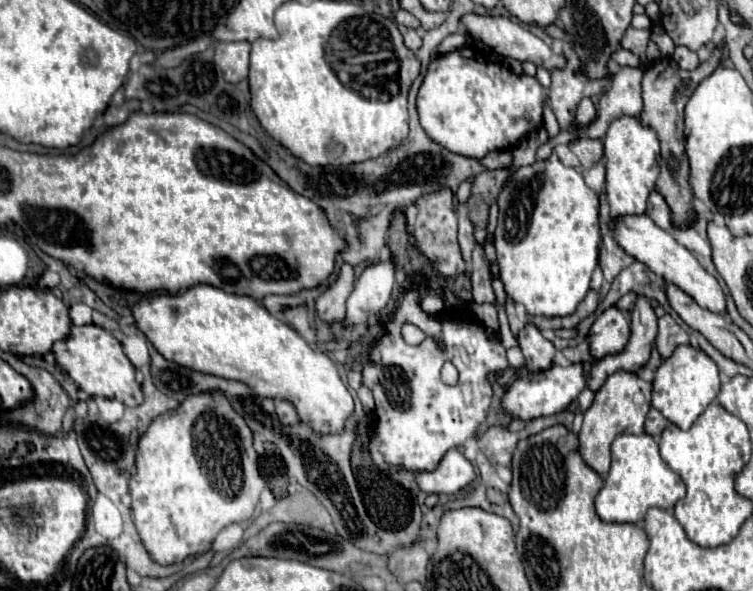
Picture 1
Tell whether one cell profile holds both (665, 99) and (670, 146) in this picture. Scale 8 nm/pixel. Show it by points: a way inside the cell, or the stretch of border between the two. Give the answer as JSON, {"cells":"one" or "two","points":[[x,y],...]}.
{"cells":"one","points":[[666,121]]}

